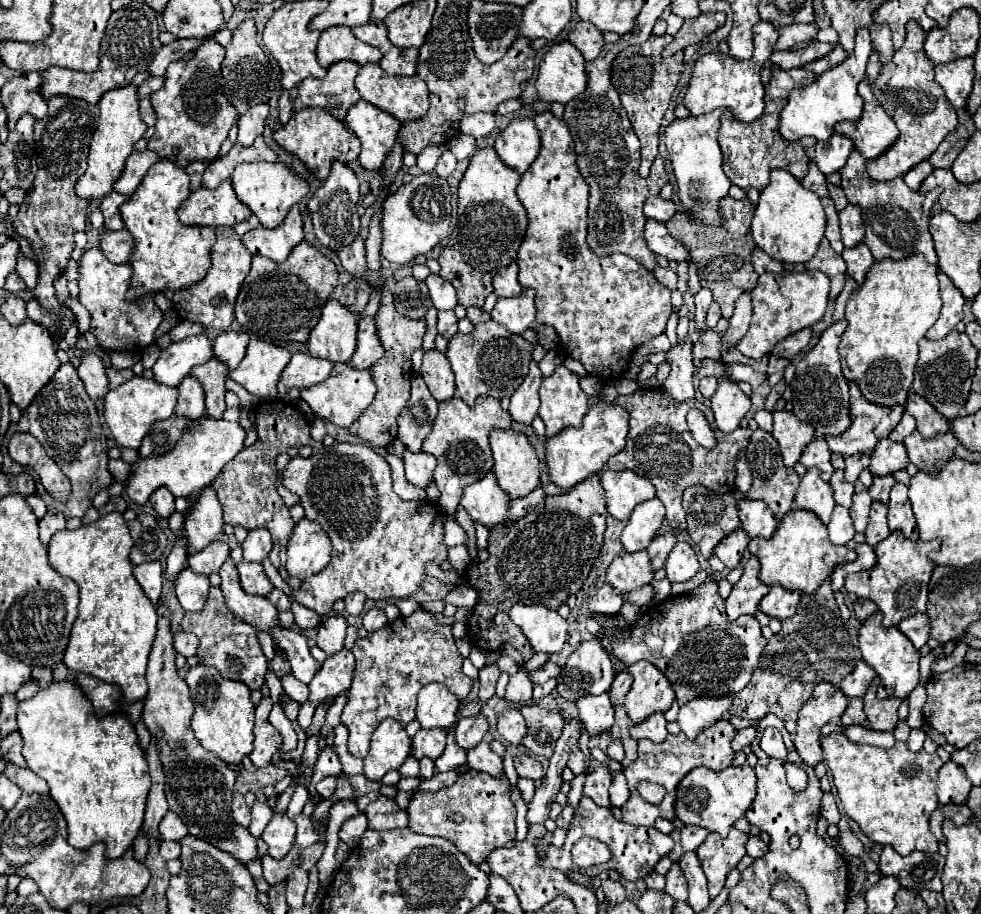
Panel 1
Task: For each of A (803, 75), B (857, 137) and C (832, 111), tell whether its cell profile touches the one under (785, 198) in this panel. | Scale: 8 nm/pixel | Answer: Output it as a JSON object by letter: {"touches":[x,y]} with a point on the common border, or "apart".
{"A":{"touches":[784,170]},"B":"apart","C":"apart"}

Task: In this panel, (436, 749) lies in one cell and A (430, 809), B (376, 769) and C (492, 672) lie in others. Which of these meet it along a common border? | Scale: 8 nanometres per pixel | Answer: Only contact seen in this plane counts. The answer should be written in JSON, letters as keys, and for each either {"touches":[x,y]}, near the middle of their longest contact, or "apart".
{"A":"apart","B":{"touches":[410,745]},"C":"apart"}

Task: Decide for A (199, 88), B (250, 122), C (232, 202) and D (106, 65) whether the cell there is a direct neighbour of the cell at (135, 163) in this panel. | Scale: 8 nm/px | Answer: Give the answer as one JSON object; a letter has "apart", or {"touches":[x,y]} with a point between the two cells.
{"A":{"touches":[154,152]},"B":"apart","C":"apart","D":"apart"}

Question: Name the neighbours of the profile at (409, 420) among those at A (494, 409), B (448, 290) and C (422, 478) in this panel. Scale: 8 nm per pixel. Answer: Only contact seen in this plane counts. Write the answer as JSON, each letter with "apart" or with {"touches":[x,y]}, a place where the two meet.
{"A":{"touches":[432,426]},"B":"apart","C":{"touches":[412,451]}}

